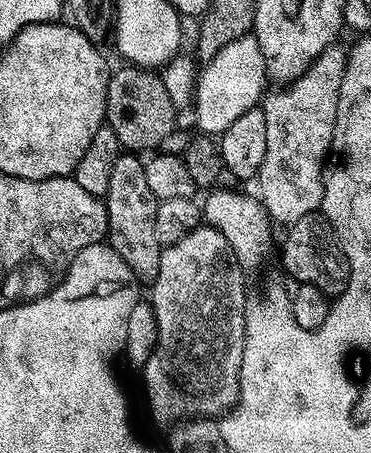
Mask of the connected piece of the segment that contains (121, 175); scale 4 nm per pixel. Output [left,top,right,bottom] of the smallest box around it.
[105,154,163,286]

